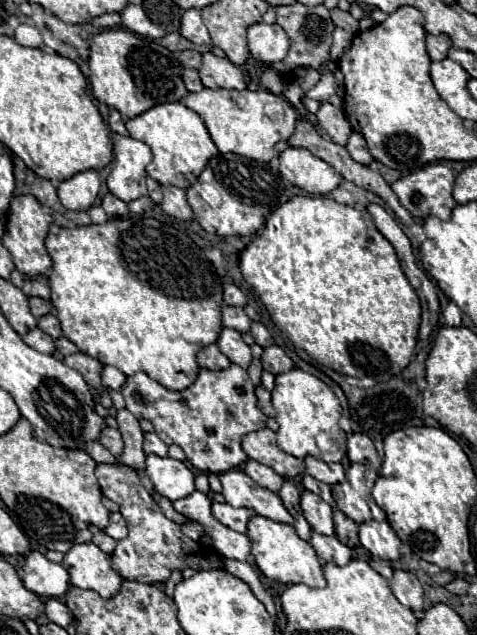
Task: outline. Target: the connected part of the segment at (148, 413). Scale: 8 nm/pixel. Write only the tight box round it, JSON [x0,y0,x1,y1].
[121,364,265,474]

